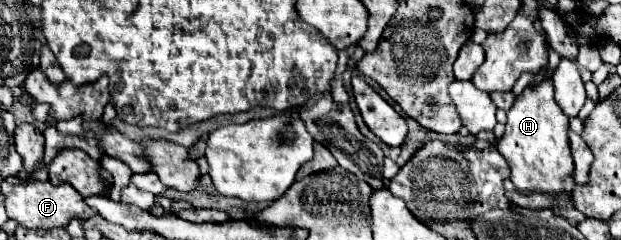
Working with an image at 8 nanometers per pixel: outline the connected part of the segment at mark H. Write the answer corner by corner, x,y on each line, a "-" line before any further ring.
551,78
535,86
527,86
507,112
507,130
497,142
497,150
505,156
511,168
511,182
519,192
571,192
575,182
571,178
573,158
569,152
569,118
555,102

